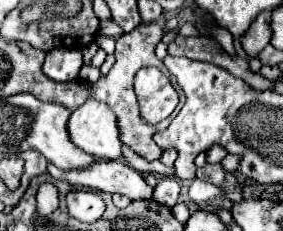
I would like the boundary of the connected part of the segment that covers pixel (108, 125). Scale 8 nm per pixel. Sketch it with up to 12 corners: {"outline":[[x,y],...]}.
{"outline":[[99,101],[67,121],[71,141],[93,159],[121,159],[117,121]]}

